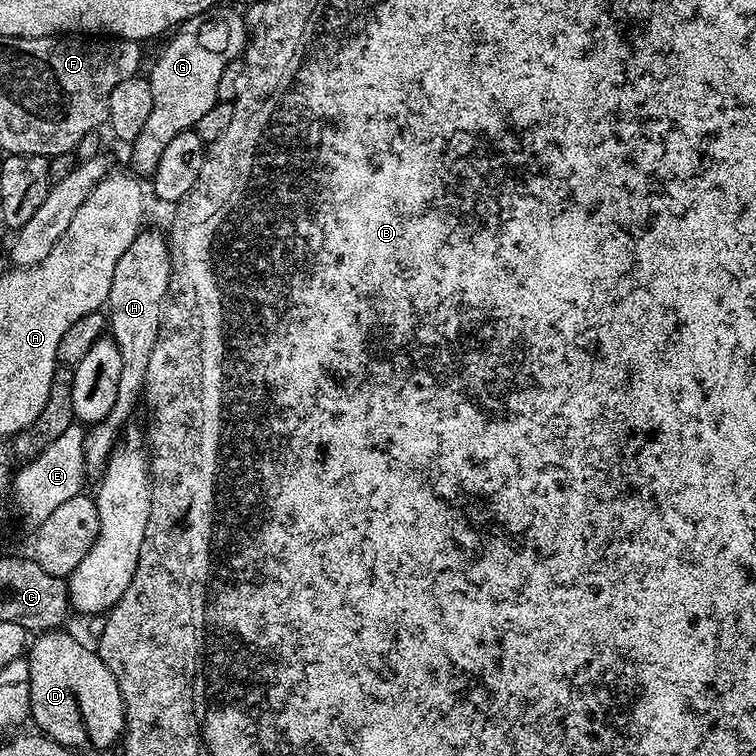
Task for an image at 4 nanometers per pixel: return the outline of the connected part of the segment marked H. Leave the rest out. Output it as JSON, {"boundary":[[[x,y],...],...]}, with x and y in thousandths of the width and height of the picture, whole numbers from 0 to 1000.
{"boundary":[[[189,303],[177,320],[167,328],[151,357],[151,373],[143,390],[140,418],[143,437],[161,468],[161,493],[156,503],[156,520],[151,538],[142,553],[120,562],[112,570],[112,597],[122,598],[122,611],[136,618],[155,591],[159,573],[171,560],[169,553],[177,534],[189,525],[193,491],[197,488],[198,468],[208,451],[216,418],[217,398],[221,396],[224,369],[228,366],[226,324],[221,313],[206,304]]]}

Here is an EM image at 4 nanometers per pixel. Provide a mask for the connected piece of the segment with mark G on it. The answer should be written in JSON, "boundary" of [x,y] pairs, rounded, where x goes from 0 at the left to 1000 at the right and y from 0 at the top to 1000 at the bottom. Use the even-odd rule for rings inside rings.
{"boundary":[[[287,8],[272,16],[263,16],[237,33],[216,54],[217,65],[208,71],[201,91],[193,95],[202,124],[202,144],[194,152],[187,176],[172,190],[172,222],[181,234],[200,234],[220,193],[225,193],[225,188],[235,183],[235,177],[255,173],[267,155],[287,139],[288,108],[294,104],[294,93],[299,93],[304,82],[319,78],[328,61],[324,22],[311,9],[307,11]]]}

